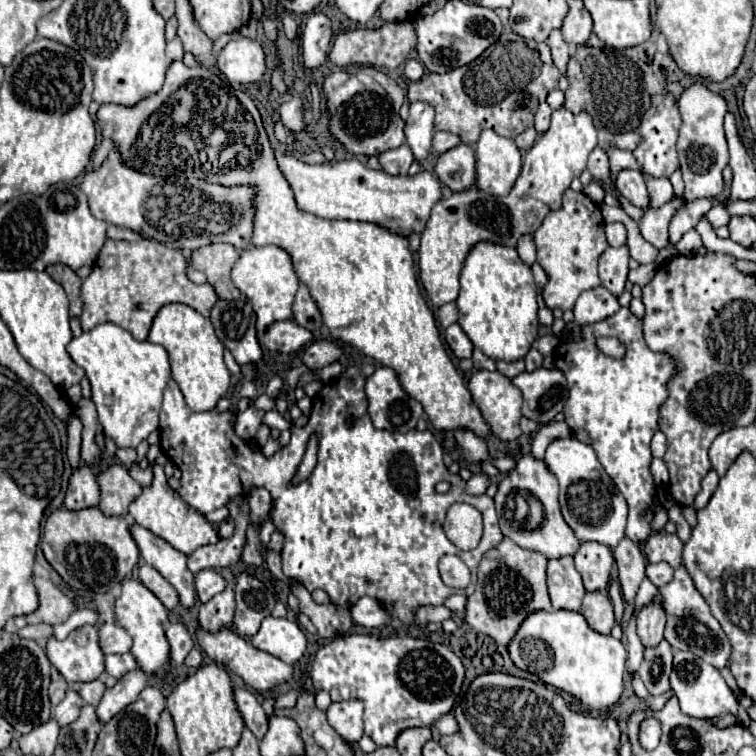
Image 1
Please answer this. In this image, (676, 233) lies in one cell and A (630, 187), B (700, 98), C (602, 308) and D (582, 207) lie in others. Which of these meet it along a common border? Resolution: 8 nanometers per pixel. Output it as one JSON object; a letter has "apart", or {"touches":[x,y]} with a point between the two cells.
{"A":"apart","B":{"touches":[699,198]},"C":"apart","D":"apart"}

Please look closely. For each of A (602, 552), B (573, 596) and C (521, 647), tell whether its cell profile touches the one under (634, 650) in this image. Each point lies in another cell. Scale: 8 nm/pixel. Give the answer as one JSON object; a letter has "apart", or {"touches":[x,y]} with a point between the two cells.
{"A":"apart","B":"apart","C":{"touches":[627,655]}}

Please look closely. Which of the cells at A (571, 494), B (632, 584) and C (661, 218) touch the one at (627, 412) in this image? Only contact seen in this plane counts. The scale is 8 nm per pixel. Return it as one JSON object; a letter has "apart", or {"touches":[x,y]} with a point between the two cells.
{"A":{"touches":[607,475]},"B":{"touches":[633,540]},"C":"apart"}

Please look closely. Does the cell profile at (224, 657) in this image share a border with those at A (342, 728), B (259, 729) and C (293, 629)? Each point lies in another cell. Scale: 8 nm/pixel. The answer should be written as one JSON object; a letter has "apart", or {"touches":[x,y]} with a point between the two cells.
{"A":"apart","B":{"touches":[251,689]},"C":{"touches":[268,653]}}

